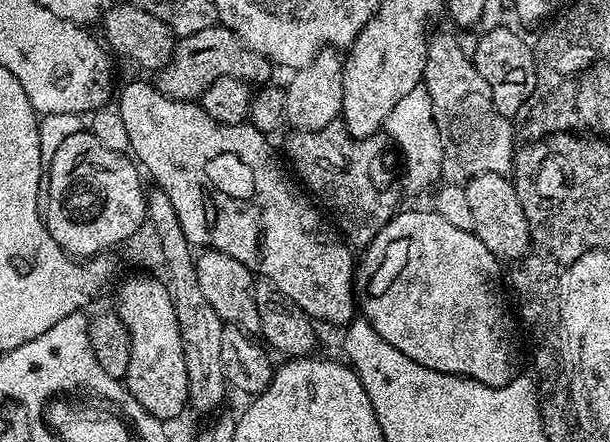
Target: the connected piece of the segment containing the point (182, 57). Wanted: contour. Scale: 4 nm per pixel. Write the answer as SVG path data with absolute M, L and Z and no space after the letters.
M218 25L199 29L199 33L180 36L173 48L173 60L163 70L156 72L155 86L159 94L169 99L197 101L209 88L211 81L219 81L219 77L235 77L250 85L261 85L268 80L265 78L269 70L271 64L268 59L252 51L228 27Z

